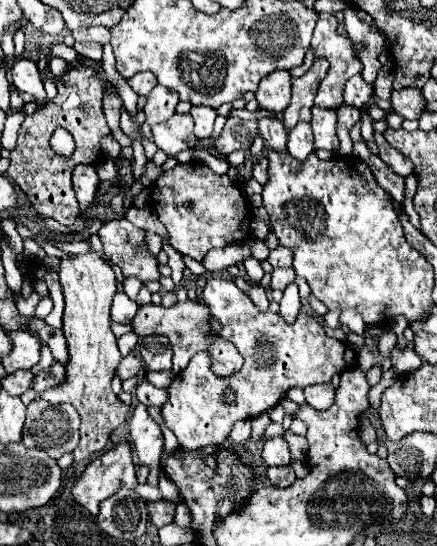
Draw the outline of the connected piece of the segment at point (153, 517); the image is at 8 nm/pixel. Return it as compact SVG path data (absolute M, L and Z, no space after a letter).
M154 501L154 503L148 503L148 513L150 513L150 521L154 527L164 527L168 523L172 523L174 519L174 509L176 505L174 503L168 503L168 501Z

